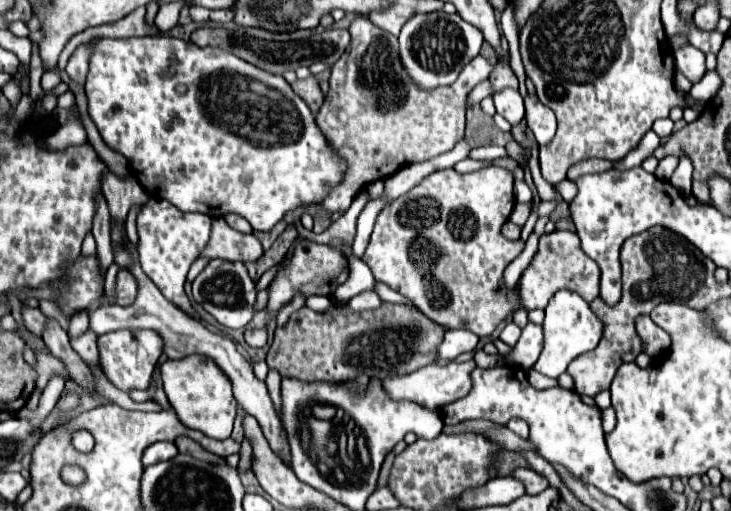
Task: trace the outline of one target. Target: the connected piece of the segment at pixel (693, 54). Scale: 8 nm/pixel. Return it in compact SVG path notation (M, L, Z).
M684 46L680 50L674 50L674 62L676 62L676 70L682 72L692 84L700 82L702 76L706 74L704 52L694 46Z

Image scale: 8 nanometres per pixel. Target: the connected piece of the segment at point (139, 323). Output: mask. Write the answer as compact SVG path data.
M126 242L126 250L134 256L134 266L132 266L132 274L136 276L138 280L138 298L132 306L122 307L119 305L104 304L90 310L90 330L96 332L98 336L100 334L106 334L106 332L114 332L114 330L122 330L122 328L146 328L146 330L154 330L162 336L162 342L164 342L164 354L168 358L184 358L184 356L190 356L190 354L200 354L200 356L208 356L216 362L216 366L228 376L228 380L232 382L232 392L236 396L236 402L248 412L252 414L270 448L274 448L274 454L276 452L286 452L286 462L290 466L290 448L288 448L288 442L286 442L286 434L284 434L284 428L282 428L282 422L278 418L278 414L274 412L274 404L270 400L270 394L268 394L268 388L262 380L258 380L254 376L254 370L252 370L252 364L250 360L246 360L238 350L236 350L236 344L230 336L226 334L216 334L216 332L210 332L202 322L186 316L182 310L178 310L172 302L168 302L162 292L154 286L154 282L142 272L140 268L140 262L138 262L138 256L136 256L136 250L132 248L130 242Z

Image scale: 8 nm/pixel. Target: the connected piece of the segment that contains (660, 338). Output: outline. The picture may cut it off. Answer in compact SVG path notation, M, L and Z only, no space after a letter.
M638 316L636 332L642 340L642 352L650 358L660 356L670 346L670 336L662 328L658 328L648 316Z

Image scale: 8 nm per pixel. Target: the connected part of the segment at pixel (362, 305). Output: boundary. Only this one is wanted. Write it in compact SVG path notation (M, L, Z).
M362 292L362 294L358 294L358 296L354 296L350 302L350 308L352 310L368 310L368 308L372 308L372 310L376 310L382 302L380 302L380 298L376 296L376 292Z

